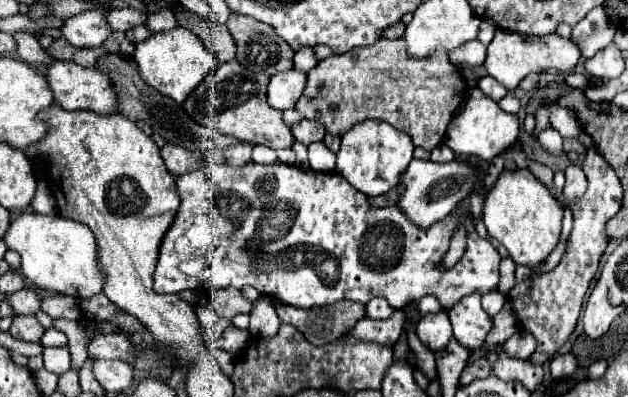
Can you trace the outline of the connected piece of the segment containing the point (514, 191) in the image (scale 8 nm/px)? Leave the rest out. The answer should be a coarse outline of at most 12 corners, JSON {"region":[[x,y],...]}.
{"region":[[529,170],[503,172],[483,224],[517,266],[539,268],[563,208]]}

